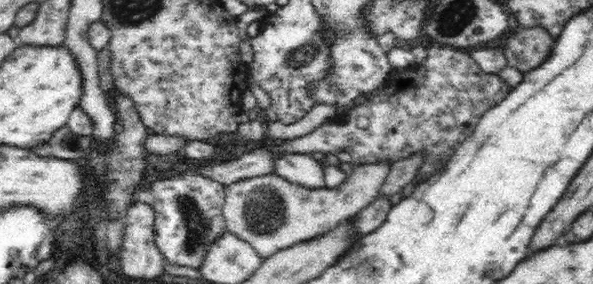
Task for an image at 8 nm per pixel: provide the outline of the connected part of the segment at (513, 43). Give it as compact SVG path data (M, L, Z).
M543 27L518 29L514 34L503 37L500 47L505 54L508 65L516 67L522 73L540 67L549 58L552 51L552 36Z

